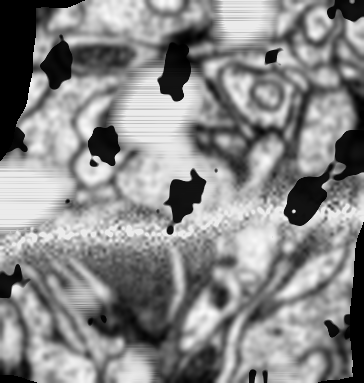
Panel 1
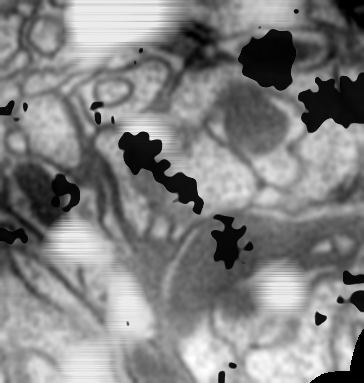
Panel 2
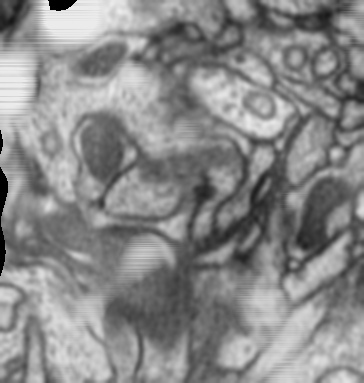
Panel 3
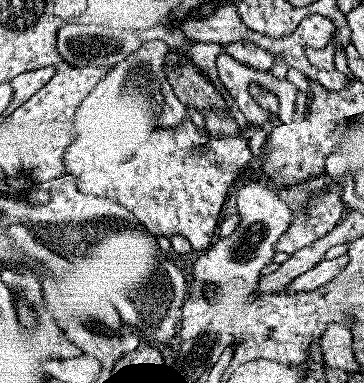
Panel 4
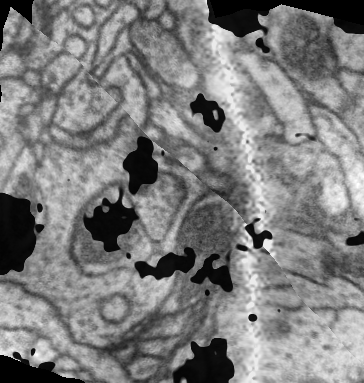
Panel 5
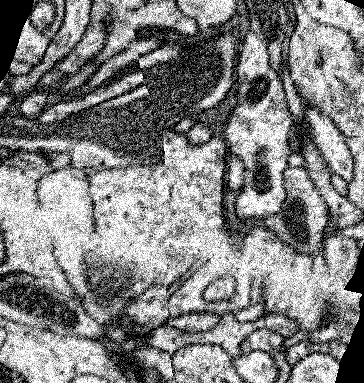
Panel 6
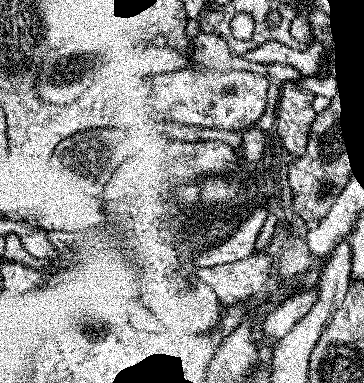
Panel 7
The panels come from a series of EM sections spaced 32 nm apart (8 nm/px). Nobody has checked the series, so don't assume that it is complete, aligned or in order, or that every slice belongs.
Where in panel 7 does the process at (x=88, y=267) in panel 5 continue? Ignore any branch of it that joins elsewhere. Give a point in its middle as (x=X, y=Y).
(x=73, y=158)

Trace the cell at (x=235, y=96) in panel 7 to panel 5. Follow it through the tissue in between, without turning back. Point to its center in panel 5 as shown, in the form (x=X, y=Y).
(x=81, y=105)

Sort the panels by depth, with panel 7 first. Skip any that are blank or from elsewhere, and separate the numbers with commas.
7, 5, 3, 2, 1, 6, 4

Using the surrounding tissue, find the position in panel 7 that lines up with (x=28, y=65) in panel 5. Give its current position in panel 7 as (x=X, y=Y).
(x=198, y=17)

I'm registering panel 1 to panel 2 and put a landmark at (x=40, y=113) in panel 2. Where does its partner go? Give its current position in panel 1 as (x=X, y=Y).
(x=331, y=114)

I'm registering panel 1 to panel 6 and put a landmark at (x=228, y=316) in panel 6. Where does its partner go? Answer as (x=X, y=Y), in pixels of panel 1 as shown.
(x=278, y=71)

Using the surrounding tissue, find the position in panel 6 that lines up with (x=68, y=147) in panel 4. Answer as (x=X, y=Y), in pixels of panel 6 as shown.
(x=33, y=197)

